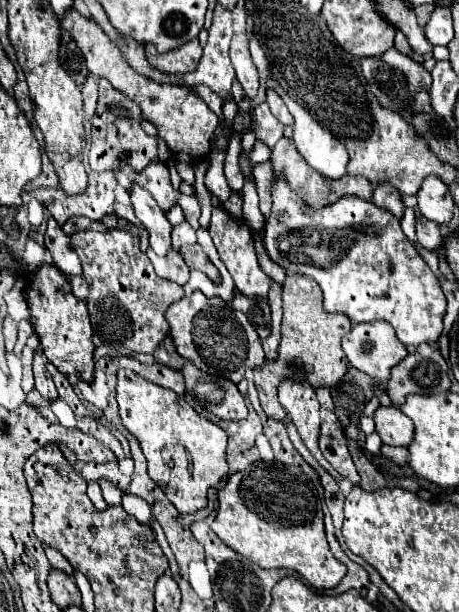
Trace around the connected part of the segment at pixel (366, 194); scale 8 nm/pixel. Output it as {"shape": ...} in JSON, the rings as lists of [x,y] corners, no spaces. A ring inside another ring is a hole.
{"shape":[[[281,138],[281,140],[277,142],[277,146],[273,148],[273,154],[271,154],[271,164],[273,164],[275,172],[281,174],[281,176],[287,180],[289,188],[291,188],[301,200],[305,200],[307,204],[311,204],[311,208],[323,208],[323,206],[333,204],[335,200],[343,198],[343,196],[359,196],[359,198],[365,198],[365,200],[371,198],[373,186],[371,186],[365,178],[361,178],[361,176],[343,176],[343,178],[339,178],[339,180],[327,180],[325,176],[321,176],[319,172],[315,172],[315,170],[303,160],[303,156],[295,150],[293,140],[289,140],[289,138]]]}

